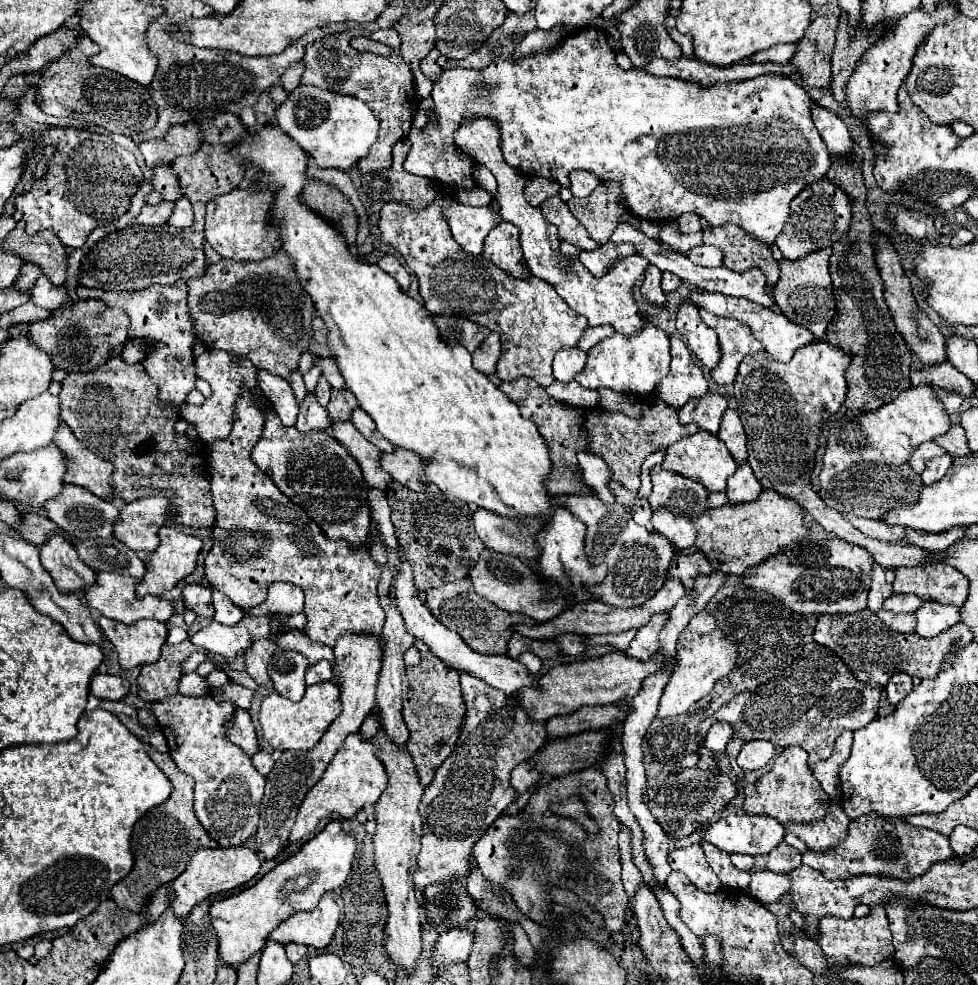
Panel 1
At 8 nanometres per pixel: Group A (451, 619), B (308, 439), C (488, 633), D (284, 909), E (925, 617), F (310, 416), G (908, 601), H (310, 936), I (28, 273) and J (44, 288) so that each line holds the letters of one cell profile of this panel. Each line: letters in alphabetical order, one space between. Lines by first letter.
A C
B
D
E
F
G
H
I
J

